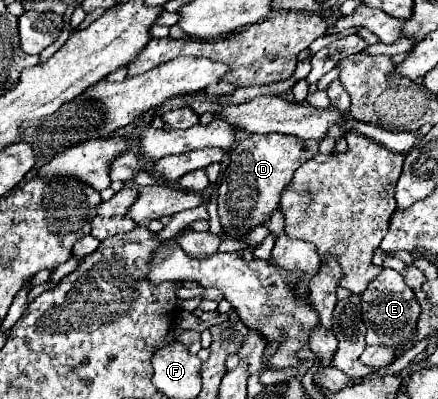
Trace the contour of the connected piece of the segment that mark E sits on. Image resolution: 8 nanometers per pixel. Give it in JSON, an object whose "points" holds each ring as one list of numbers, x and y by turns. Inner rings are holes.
{"points":[[384,268,372,282,368,282,362,294,362,322,366,326,366,342,400,342,408,340,416,332,420,316,420,304,412,288,404,282,402,274,392,268]]}

